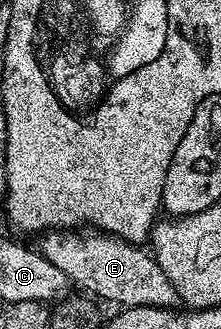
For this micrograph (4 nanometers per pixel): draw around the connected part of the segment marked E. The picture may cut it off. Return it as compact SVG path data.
M77 231L46 232L40 238L40 241L42 241L41 245L39 245L39 252L51 263L55 263L55 267L59 267L59 271L63 271L74 286L82 285L86 289L82 289L86 294L92 295L97 299L102 297L105 301L114 301L117 307L150 305L160 309L175 309L182 304L182 299L175 287L175 283L171 283L171 279L167 279L163 267L157 262L156 256L152 252L146 251L144 253L141 250L144 248L128 241L122 241L119 237L106 235L101 231L85 232L89 233L77 234Z

